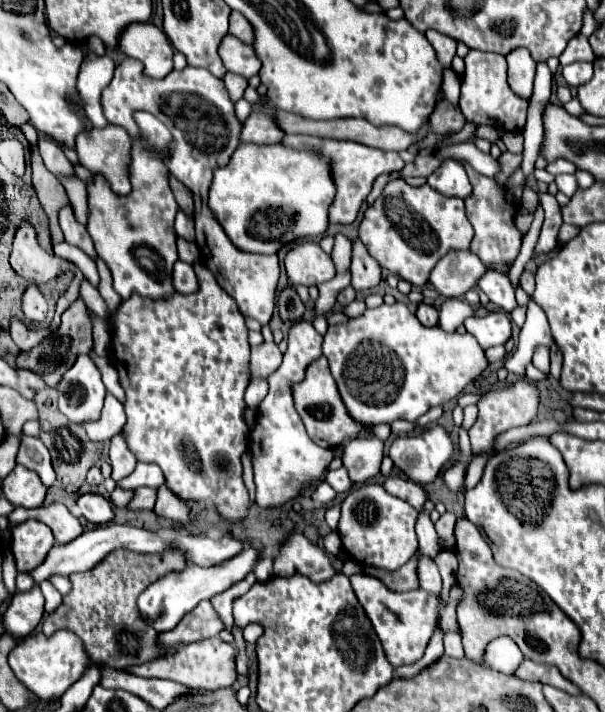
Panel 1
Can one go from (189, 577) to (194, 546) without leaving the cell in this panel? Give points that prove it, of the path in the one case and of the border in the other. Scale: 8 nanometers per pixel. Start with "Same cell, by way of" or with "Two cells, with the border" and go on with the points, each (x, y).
Two cells, with the border (188, 562), (199, 565), (199, 567), (212, 567), (236, 557), (240, 552), (244, 551), (246, 546)

